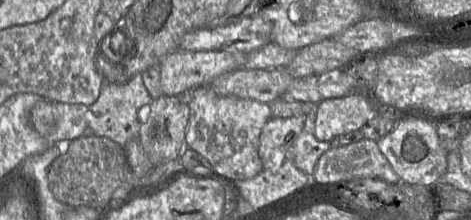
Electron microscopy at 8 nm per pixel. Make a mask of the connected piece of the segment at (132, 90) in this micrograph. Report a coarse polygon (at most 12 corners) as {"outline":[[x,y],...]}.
{"outline":[[141,74],[103,80],[86,119],[124,147],[139,139],[152,100]]}

